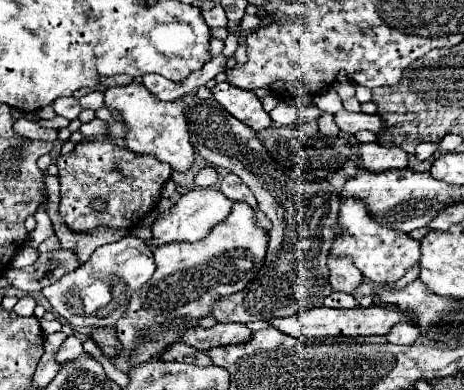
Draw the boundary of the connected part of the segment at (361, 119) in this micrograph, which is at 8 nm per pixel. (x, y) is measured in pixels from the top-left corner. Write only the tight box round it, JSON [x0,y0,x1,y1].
[335,110,383,136]

